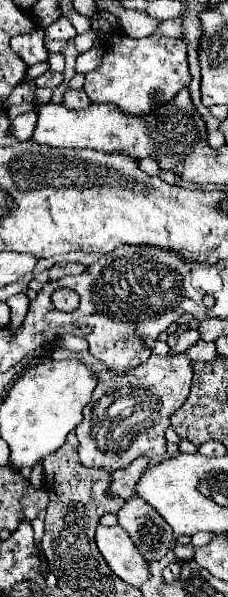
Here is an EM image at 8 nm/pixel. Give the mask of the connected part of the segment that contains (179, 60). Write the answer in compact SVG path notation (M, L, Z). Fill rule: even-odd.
M115 31L105 43L105 57L99 69L85 75L85 93L93 103L111 103L127 115L141 117L153 107L169 103L181 89L191 83L187 69L187 49L181 39L143 37L131 39Z

